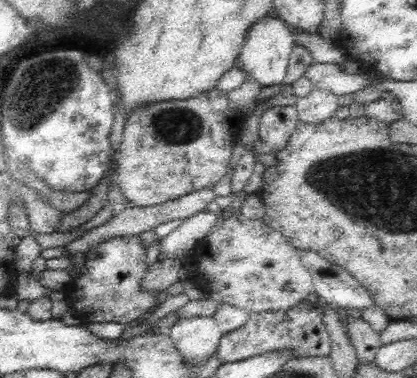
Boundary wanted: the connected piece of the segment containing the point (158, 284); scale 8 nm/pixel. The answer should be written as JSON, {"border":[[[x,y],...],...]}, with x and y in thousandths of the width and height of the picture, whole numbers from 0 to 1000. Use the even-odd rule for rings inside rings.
{"border":[[[396,683],[357,704],[348,720],[338,762],[381,778],[410,759],[417,746],[429,738],[429,717],[434,717],[434,690],[424,683]]]}

